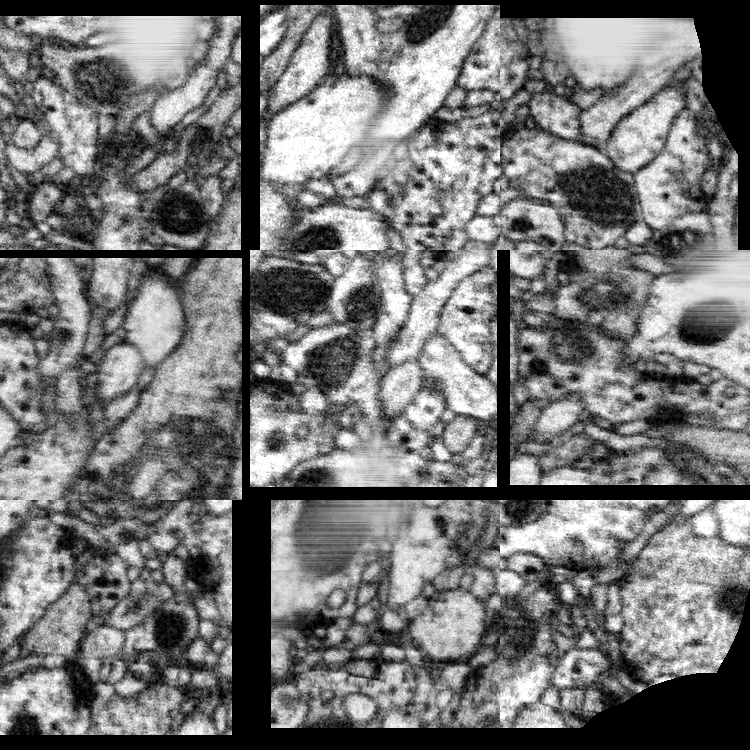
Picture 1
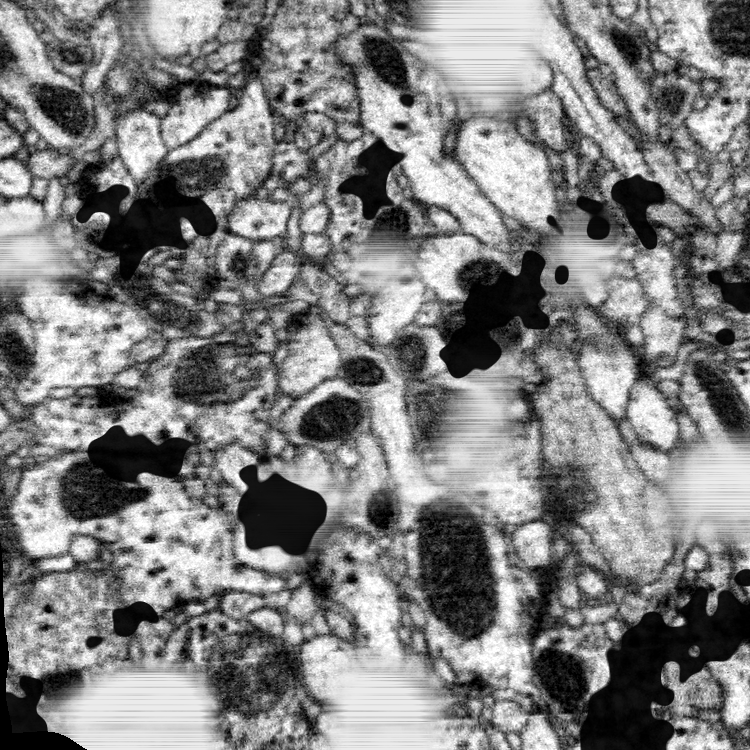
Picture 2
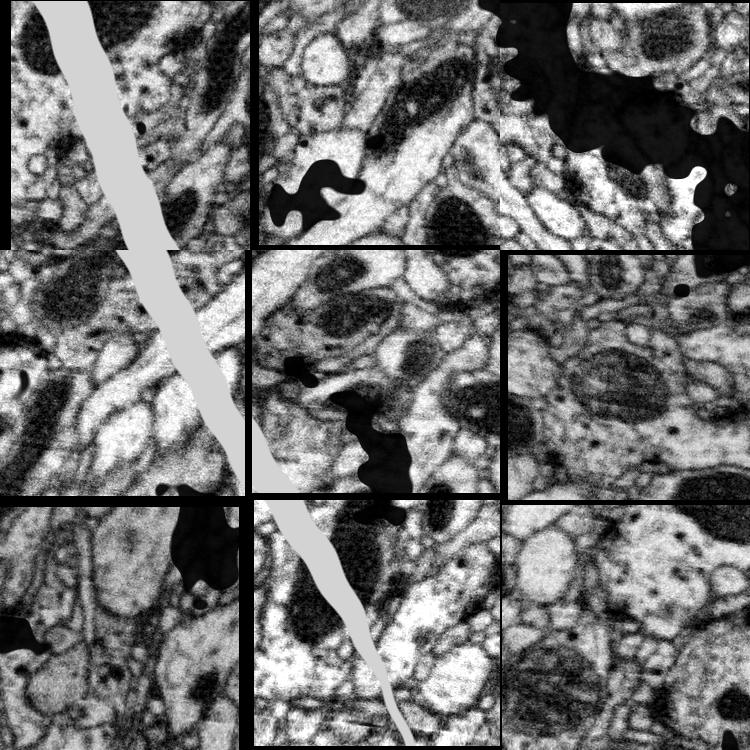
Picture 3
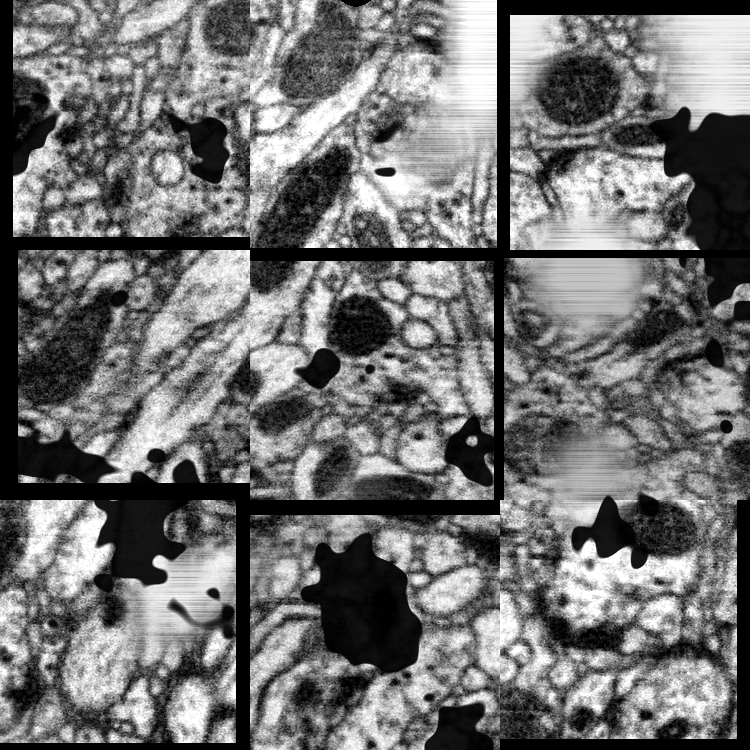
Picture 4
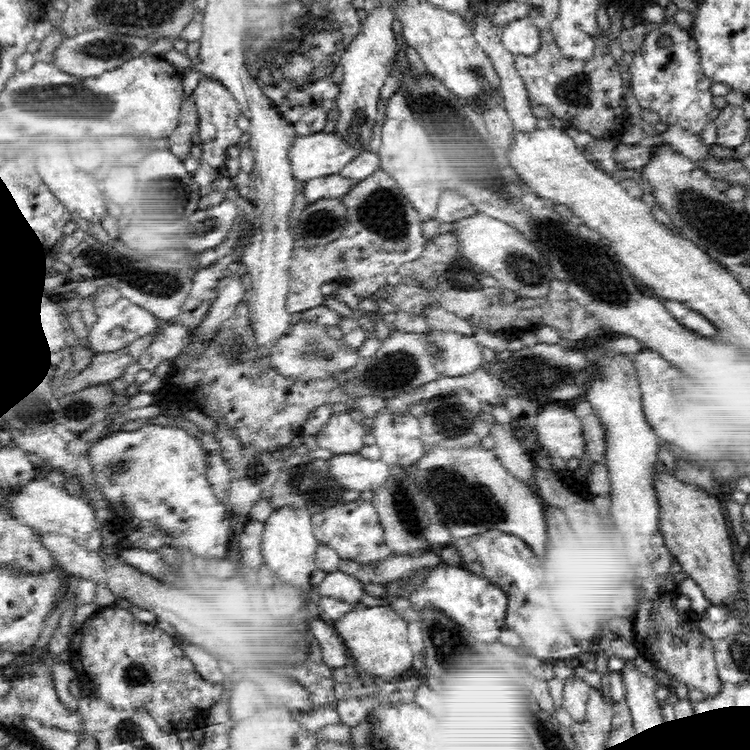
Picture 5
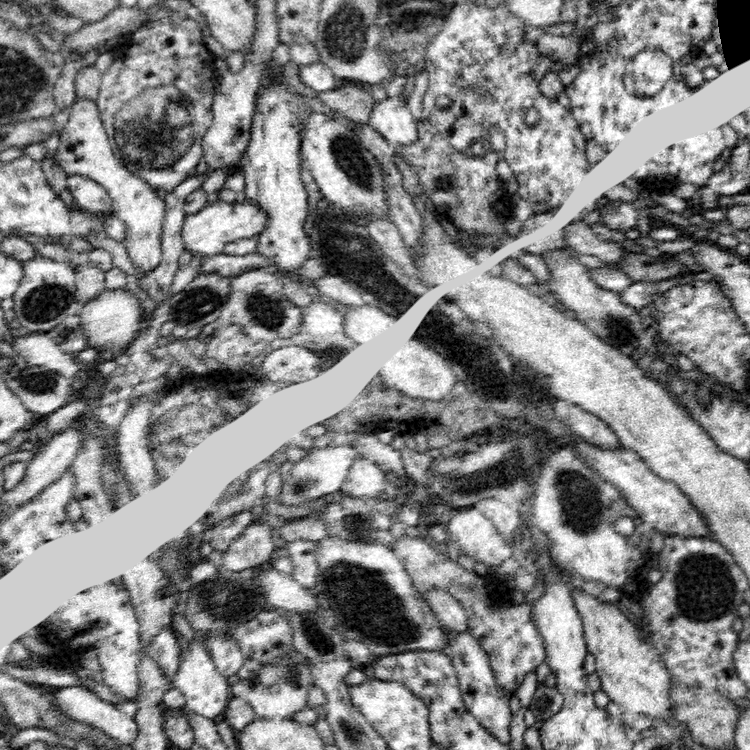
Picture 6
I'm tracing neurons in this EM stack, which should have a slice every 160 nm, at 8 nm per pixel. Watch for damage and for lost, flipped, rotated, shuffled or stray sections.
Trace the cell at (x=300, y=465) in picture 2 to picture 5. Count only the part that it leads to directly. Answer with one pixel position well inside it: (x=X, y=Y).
(x=342, y=435)

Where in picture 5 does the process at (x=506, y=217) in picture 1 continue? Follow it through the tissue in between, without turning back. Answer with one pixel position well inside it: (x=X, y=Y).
(x=318, y=155)

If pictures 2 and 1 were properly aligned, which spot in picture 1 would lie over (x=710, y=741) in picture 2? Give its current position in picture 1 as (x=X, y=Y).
(x=28, y=684)

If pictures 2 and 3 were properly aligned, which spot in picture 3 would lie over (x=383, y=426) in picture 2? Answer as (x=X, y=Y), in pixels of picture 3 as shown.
(x=448, y=416)

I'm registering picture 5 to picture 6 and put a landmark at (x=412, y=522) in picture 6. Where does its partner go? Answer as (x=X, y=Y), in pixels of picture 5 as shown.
(x=508, y=408)

